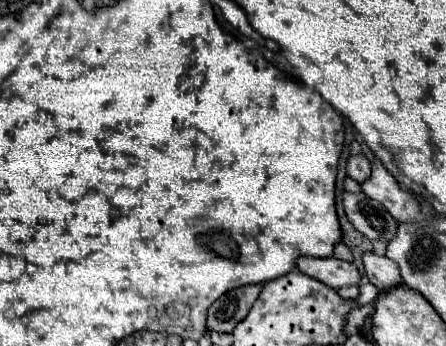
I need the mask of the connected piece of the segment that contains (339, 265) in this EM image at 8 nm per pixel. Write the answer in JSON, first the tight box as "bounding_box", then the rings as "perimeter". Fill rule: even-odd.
{"bounding_box":[297,256,359,288],"perimeter":[[[301,256],[297,258],[297,270],[331,286],[331,288],[341,288],[341,286],[351,286],[359,282],[359,272],[355,264],[339,260],[339,258],[309,258]]]}

